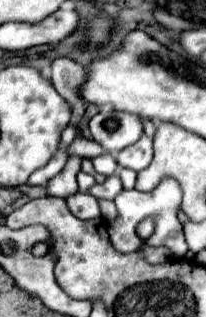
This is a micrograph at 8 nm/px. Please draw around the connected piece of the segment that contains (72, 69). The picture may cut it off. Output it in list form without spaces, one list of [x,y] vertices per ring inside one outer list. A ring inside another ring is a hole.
[[[55,59],[53,61],[53,77],[51,77],[51,83],[55,87],[55,91],[71,105],[73,109],[73,117],[71,117],[71,125],[75,125],[77,129],[77,137],[83,137],[81,129],[79,129],[79,121],[81,117],[85,115],[85,99],[81,101],[81,95],[79,95],[79,89],[81,89],[81,83],[85,83],[87,79],[87,73],[85,69],[71,61],[71,59]]]

